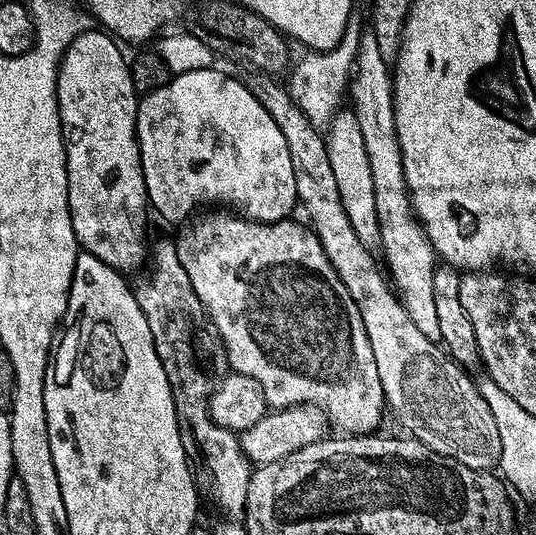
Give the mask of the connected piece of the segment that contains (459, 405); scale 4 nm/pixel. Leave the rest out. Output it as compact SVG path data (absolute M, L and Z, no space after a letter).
M255 72L254 78L248 81L251 91L260 99L260 103L276 119L280 131L284 131L284 139L288 143L288 151L292 155L292 171L296 171L296 191L301 208L306 208L310 216L309 224L314 234L320 239L340 283L352 295L356 307L360 311L360 319L364 319L364 331L368 331L368 343L372 343L372 355L376 358L376 371L380 371L380 383L384 387L386 404L389 412L403 425L405 432L414 440L424 443L432 451L445 457L464 463L464 467L479 471L490 471L499 464L501 459L500 436L496 424L484 397L475 385L475 378L467 370L459 367L441 344L417 329L416 323L404 311L397 292L392 288L387 274L378 270L374 262L375 254L362 242L360 235L352 227L348 215L344 211L344 203L340 203L340 187L336 187L336 178L332 175L332 163L328 163L326 141L319 126L306 117L302 107L295 105L285 84L277 85L273 76Z

